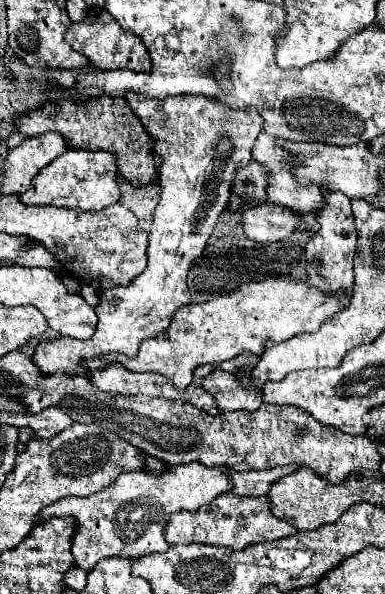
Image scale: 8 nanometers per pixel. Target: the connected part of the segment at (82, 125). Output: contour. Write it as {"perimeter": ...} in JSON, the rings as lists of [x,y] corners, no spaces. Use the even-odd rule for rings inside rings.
{"perimeter":[[[101,96],[87,102],[61,102],[51,104],[45,102],[37,112],[23,116],[17,122],[17,128],[23,134],[43,134],[55,130],[65,136],[69,148],[83,148],[83,150],[105,150],[117,156],[119,174],[135,188],[145,188],[157,180],[157,168],[153,160],[153,146],[155,138],[141,126],[141,120],[129,108],[127,100]]]}

